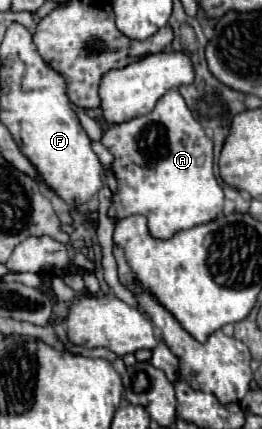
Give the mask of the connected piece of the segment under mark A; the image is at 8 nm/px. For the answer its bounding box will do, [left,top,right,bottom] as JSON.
[100,90,224,240]

